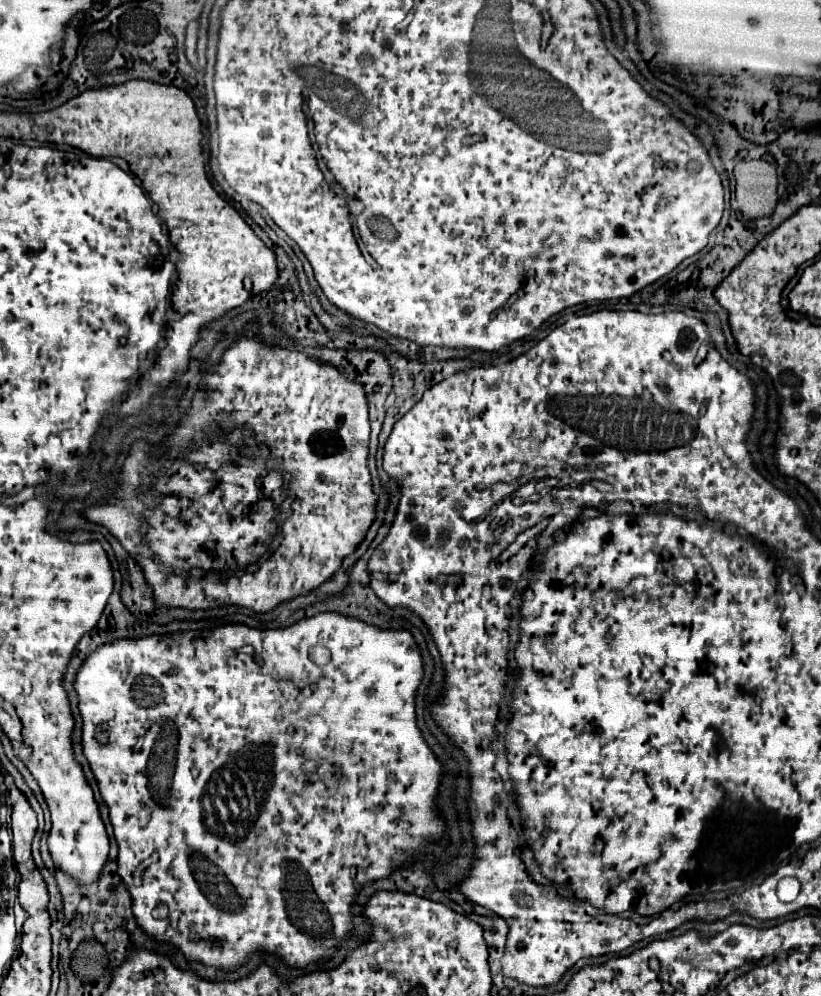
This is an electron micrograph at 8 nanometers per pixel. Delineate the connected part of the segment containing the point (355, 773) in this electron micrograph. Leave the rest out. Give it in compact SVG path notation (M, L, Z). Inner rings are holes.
M320 613L316 617L302 619L288 629L258 631L246 625L216 627L212 631L212 637L194 639L188 653L184 651L184 647L174 647L174 635L150 635L134 641L120 639L116 643L100 647L96 655L90 655L74 681L84 721L82 749L94 777L98 779L100 795L110 809L110 823L114 827L120 849L118 865L144 863L142 885L136 887L134 895L134 913L142 929L156 941L176 945L188 961L196 959L204 965L214 965L222 969L240 967L260 949L280 955L290 967L306 967L308 963L328 959L336 945L340 945L352 929L350 907L356 895L356 883L382 879L392 873L394 867L402 865L404 861L408 863L416 847L426 845L430 839L444 839L444 821L434 809L434 797L438 791L442 765L428 749L422 733L416 727L414 715L414 693L420 685L420 679L422 657L418 645L408 631L382 631L358 619L342 617L338 613ZM242 645L254 647L254 655L250 657L250 661L246 661L246 655L240 655L236 651ZM327 649L332 657L328 665L322 667L310 659L310 653L311 657L320 653L321 656L326 656ZM306 685L312 687L312 695L298 703L298 691ZM324 763L330 763L334 768L320 777L318 767ZM158 907L168 909L166 919L154 915Z

